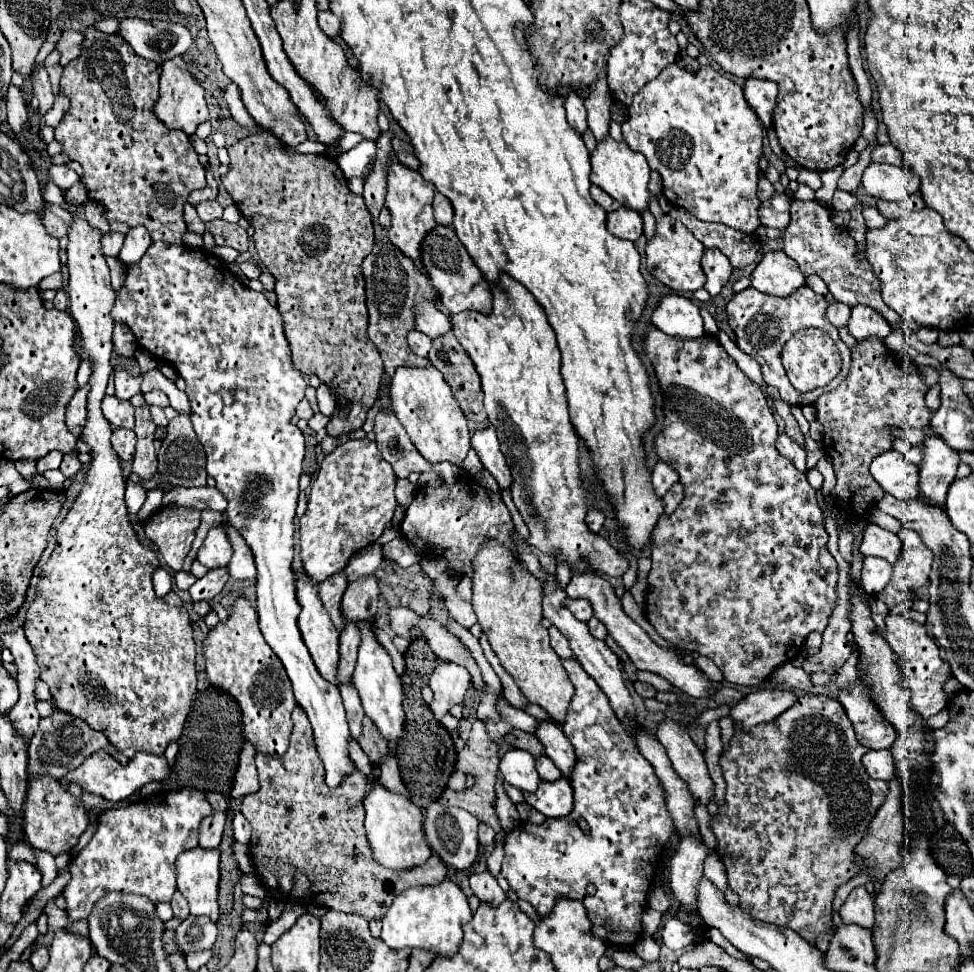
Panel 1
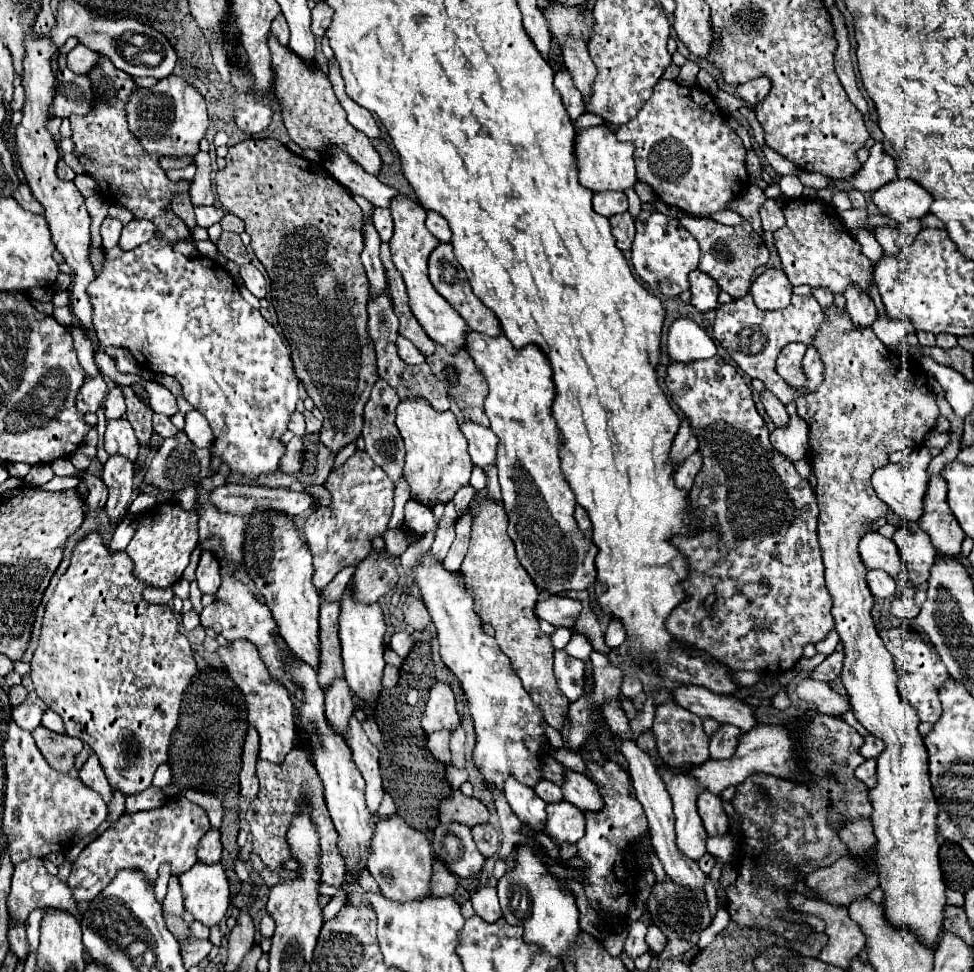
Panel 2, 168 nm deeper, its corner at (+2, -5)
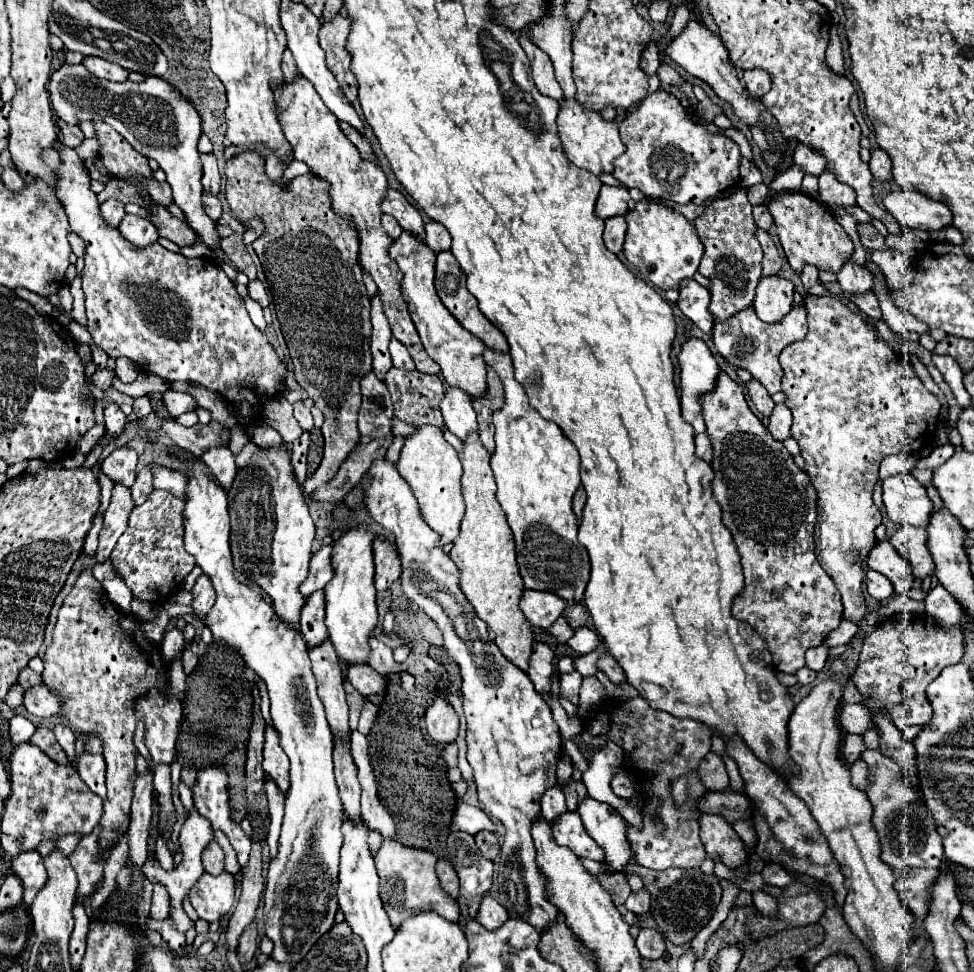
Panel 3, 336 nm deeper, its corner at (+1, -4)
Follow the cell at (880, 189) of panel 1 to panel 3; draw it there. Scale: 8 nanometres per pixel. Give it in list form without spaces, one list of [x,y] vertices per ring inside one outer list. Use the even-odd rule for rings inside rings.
[[[914,189],[890,193],[884,199],[884,207],[898,219],[904,229],[910,227],[922,231],[940,231],[952,225],[952,213],[946,205],[936,203]]]

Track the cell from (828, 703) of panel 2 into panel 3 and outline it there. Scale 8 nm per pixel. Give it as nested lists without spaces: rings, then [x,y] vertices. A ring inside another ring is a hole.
[[[844,705],[840,707],[840,725],[848,733],[864,735],[866,731],[874,729],[874,721],[870,711],[864,705]]]

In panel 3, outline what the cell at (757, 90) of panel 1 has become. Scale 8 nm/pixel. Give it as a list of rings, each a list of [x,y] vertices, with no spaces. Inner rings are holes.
[[[750,69],[744,71],[744,83],[746,89],[754,95],[754,97],[762,97],[764,93],[770,91],[770,75],[764,69]]]

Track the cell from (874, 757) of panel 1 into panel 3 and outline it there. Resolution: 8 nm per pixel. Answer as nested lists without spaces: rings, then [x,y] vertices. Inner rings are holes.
[[[862,759],[854,761],[854,763],[850,765],[850,773],[852,773],[852,785],[854,785],[856,789],[866,789],[866,785],[868,785],[868,775],[870,775],[870,769],[868,769],[866,761],[862,761]]]

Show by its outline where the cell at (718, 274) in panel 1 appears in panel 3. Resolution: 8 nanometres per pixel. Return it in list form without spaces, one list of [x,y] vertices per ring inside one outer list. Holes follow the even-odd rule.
[[[686,279],[680,283],[680,297],[676,301],[678,309],[694,321],[704,333],[712,335],[714,319],[708,313],[708,303],[710,303],[710,293],[706,287],[698,285],[694,279]]]

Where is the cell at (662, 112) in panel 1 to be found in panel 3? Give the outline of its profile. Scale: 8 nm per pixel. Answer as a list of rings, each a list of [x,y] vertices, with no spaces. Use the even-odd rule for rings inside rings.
[[[656,91],[648,95],[634,113],[628,113],[626,119],[620,123],[620,137],[626,145],[626,153],[614,161],[612,175],[628,189],[636,187],[646,197],[666,197],[676,203],[694,203],[702,205],[708,199],[714,199],[720,191],[736,185],[740,181],[738,163],[740,163],[740,149],[734,141],[726,139],[724,135],[710,133],[704,125],[694,125],[688,113],[682,109],[680,101],[664,91]]]

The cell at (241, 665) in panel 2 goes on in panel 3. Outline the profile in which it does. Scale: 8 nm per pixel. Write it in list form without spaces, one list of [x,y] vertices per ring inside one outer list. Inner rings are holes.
[[[274,727],[266,729],[266,745],[264,745],[264,771],[276,781],[278,789],[282,793],[288,793],[290,779],[288,779],[288,761],[286,753],[282,753],[282,747],[278,745],[278,733],[274,733]]]

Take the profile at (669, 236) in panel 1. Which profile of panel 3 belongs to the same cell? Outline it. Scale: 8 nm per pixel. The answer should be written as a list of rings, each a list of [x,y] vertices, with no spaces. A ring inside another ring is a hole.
[[[642,199],[636,201],[634,209],[630,209],[624,219],[628,223],[624,255],[628,263],[632,263],[650,285],[656,285],[656,289],[662,291],[678,289],[682,279],[690,279],[698,271],[704,245],[698,239],[692,221],[688,221],[684,215],[660,203]]]

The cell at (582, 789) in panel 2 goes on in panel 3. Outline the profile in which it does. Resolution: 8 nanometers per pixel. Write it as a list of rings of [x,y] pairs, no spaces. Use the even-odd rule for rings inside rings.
[[[594,799],[582,801],[578,807],[586,833],[604,849],[604,863],[608,871],[620,873],[630,861],[630,843],[626,839],[626,823],[610,805],[598,803]]]

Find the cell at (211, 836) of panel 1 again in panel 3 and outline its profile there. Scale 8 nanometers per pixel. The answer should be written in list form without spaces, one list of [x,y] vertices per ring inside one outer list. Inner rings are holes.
[[[212,841],[202,851],[202,865],[204,865],[204,871],[210,875],[220,875],[224,871],[224,851],[216,841]]]

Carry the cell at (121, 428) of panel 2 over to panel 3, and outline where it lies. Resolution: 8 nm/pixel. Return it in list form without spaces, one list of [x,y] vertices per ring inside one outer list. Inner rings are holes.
[[[120,447],[102,461],[100,471],[106,477],[110,477],[112,483],[132,487],[132,483],[136,479],[136,463],[138,463],[136,451],[132,451],[128,447]]]

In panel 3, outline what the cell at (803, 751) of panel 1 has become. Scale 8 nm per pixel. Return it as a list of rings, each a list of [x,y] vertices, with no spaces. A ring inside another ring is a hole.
[[[850,733],[844,737],[842,757],[844,757],[844,761],[846,761],[848,765],[852,765],[856,759],[860,759],[864,751],[866,751],[866,745],[864,745],[862,737],[858,737],[858,735],[850,735]]]

